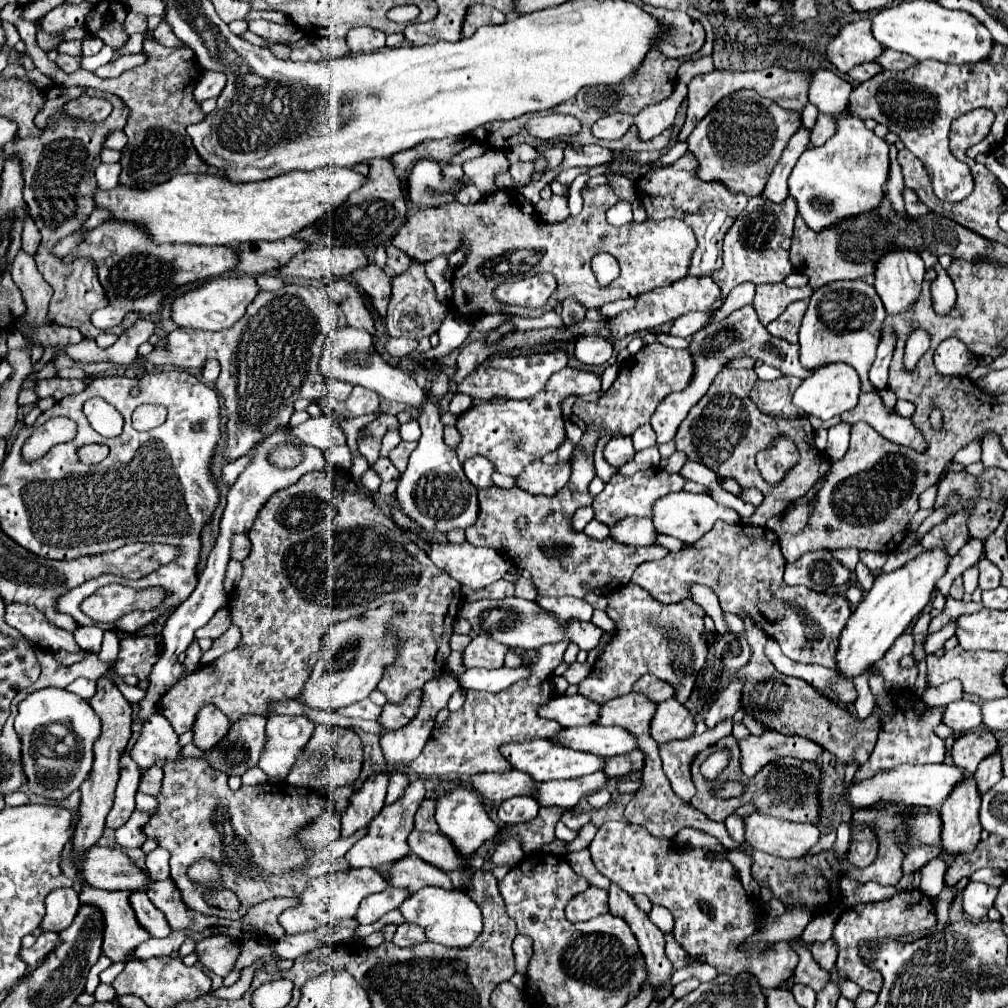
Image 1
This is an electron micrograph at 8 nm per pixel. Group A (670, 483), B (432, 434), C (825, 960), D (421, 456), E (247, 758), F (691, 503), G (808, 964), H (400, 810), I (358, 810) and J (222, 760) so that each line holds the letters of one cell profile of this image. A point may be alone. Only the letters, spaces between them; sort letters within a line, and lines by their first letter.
A
B D
C
E J
F
G
H
I

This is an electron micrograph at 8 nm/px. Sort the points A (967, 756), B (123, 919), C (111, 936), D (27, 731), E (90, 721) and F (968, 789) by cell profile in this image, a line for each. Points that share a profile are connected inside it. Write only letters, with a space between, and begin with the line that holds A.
A
B C
D E
F

